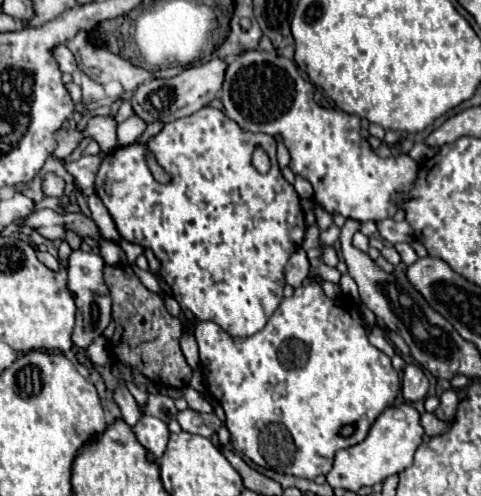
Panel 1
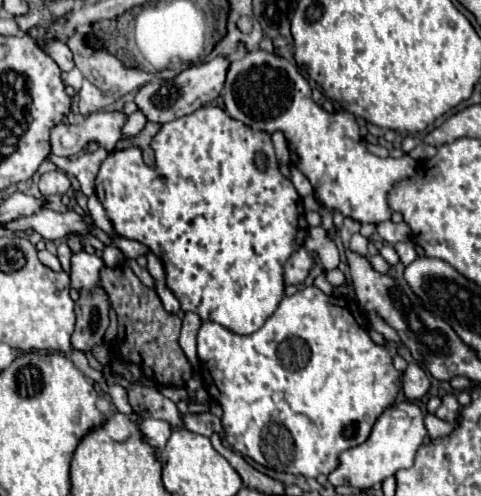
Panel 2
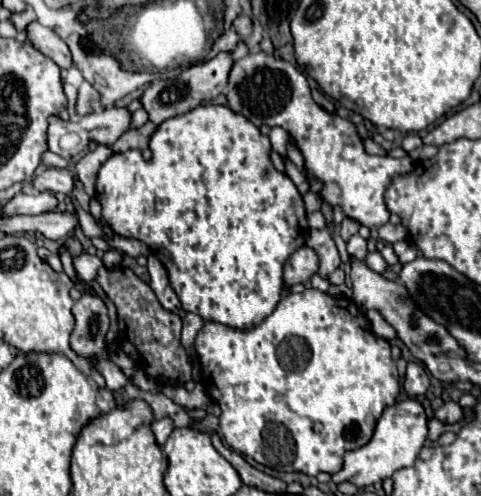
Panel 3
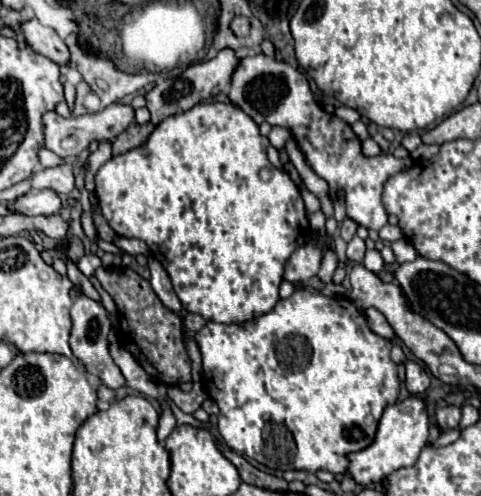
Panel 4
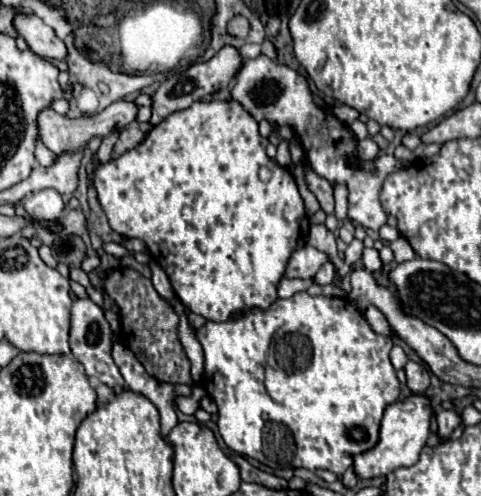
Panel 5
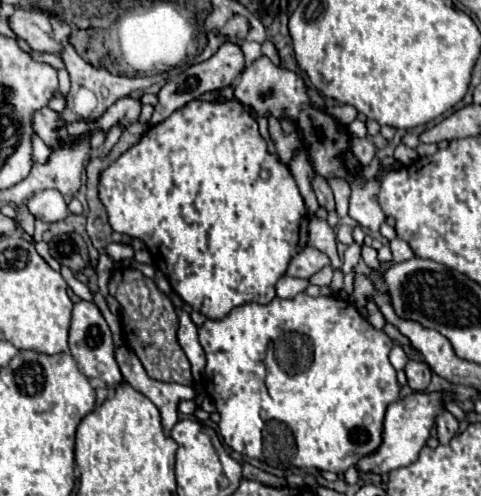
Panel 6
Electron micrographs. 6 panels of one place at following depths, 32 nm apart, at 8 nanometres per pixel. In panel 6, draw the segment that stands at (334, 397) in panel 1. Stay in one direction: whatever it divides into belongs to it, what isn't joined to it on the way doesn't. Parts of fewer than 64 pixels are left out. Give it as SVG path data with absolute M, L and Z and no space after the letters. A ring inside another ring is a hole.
M306 292L290 300L274 298L266 306L248 302L236 306L220 320L206 320L198 328L206 356L204 388L220 412L220 434L224 442L240 454L262 460L274 468L304 468L346 472L382 444L384 412L398 400L400 384L388 354L392 340L376 330L346 300L334 296L312 298ZM272 342L272 360L264 362L264 352Z

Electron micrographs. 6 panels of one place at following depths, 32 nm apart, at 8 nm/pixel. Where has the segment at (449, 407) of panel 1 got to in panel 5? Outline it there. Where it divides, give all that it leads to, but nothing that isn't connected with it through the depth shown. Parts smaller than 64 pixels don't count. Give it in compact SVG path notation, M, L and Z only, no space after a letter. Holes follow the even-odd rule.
M440 410L436 414L436 422L438 422L438 438L440 442L446 442L450 434L460 426L460 416L452 410Z

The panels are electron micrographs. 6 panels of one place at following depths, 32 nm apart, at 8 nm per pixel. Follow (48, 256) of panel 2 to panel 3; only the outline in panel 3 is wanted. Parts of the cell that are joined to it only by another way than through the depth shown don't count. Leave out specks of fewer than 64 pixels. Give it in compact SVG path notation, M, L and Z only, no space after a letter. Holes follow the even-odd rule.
M45 247L37 248L38 255L44 260L54 271L63 272L62 263L58 255L51 254Z

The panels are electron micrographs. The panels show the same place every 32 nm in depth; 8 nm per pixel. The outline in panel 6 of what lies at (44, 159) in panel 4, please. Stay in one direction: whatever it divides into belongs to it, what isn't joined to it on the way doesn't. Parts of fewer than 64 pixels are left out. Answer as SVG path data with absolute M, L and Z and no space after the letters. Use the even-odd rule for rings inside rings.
M32 134L32 152L38 162L46 162L50 156L50 148L42 142L42 138L38 134Z

